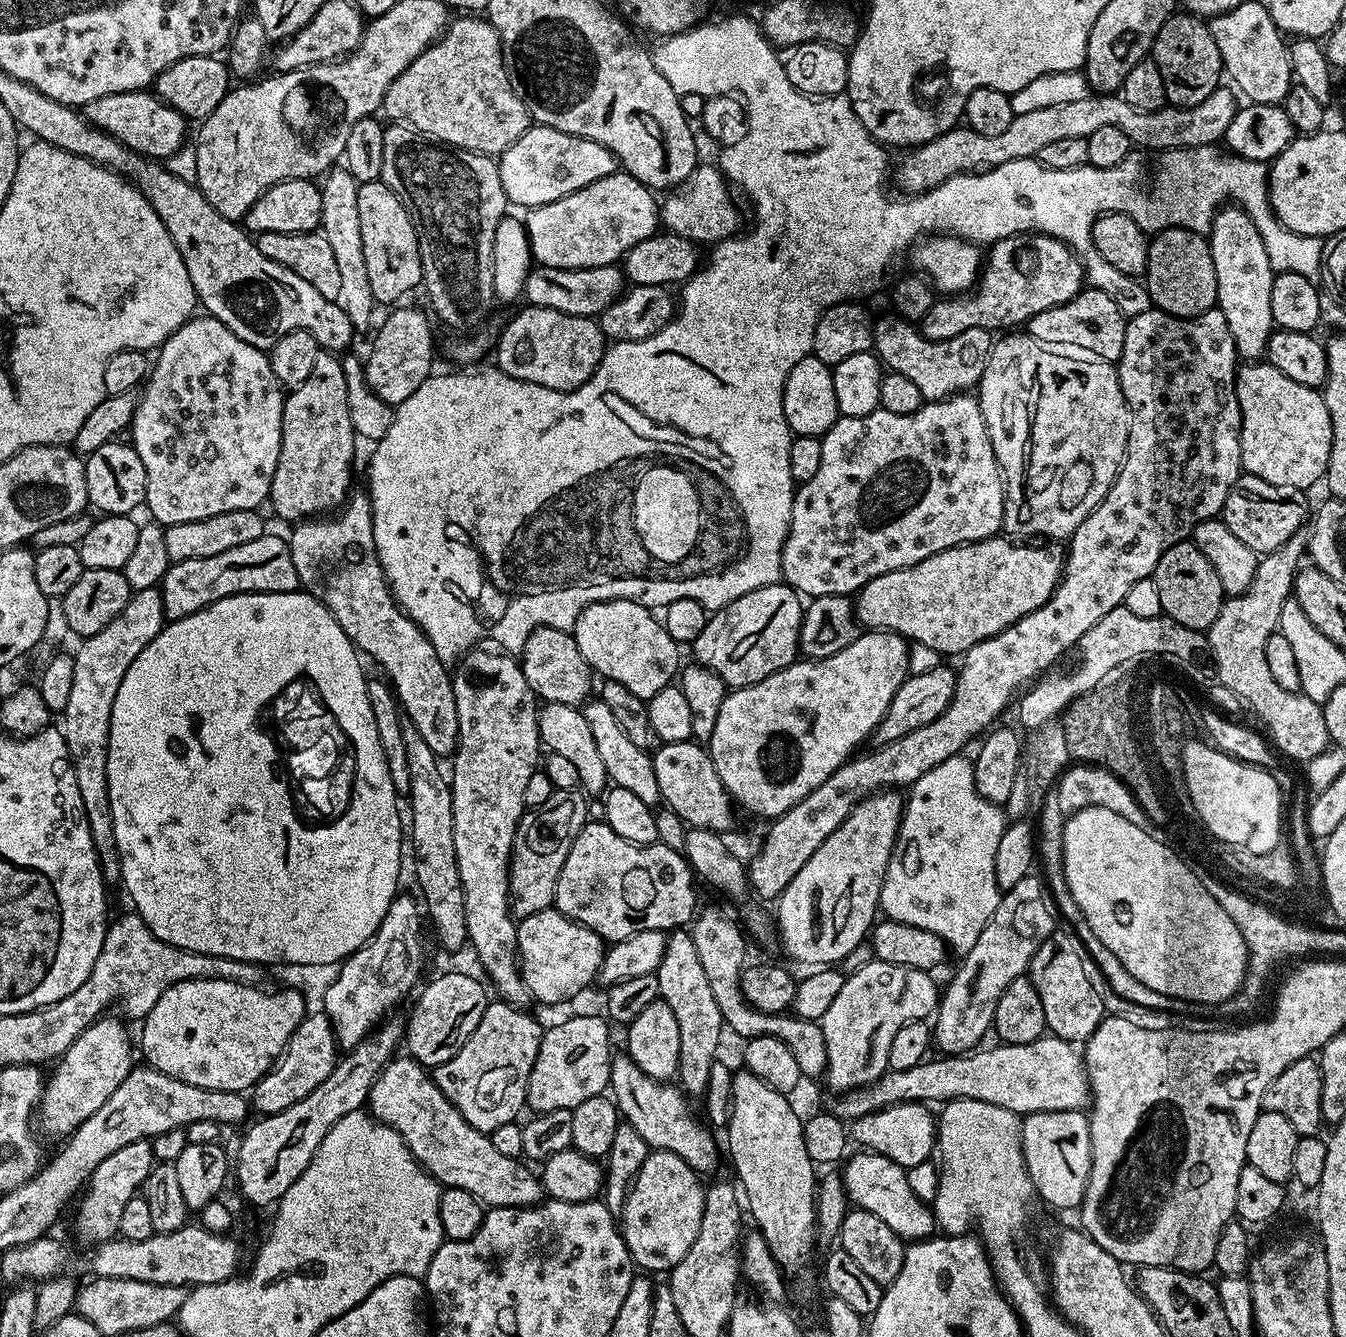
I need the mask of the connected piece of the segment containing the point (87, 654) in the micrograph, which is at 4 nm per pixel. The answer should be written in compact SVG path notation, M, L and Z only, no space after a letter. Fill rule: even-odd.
M159 587L138 589L126 602L122 614L93 636L85 636L79 641L80 649L74 652L74 687L70 689L70 699L66 701L62 713L62 731L68 753L72 755L74 774L78 778L78 790L86 810L92 841L96 854L100 857L100 873L109 885L121 883L120 855L114 842L114 826L110 818L110 798L106 762L108 761L108 735L110 734L110 714L114 710L114 698L126 670L146 650L146 646L163 630L166 621L162 610ZM104 823L104 828L100 828Z

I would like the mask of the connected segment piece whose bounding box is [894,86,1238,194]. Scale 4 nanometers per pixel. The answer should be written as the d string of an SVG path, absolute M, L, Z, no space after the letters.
M1227 87L1216 88L1210 98L1189 108L1165 106L1147 112L1130 106L1130 102L1126 102L1120 94L1089 94L1078 102L1041 106L1039 110L1013 116L1010 126L1006 126L1002 134L978 134L973 128L957 126L918 148L905 151L897 164L895 161L894 184L904 194L928 192L934 186L965 172L983 172L1002 166L1002 162L1031 160L1038 150L1043 150L1055 140L1088 138L1102 126L1118 126L1118 130L1124 131L1126 138L1130 138L1137 149L1157 148L1160 154L1167 154L1173 148L1211 148L1223 141L1224 132L1238 107L1237 93Z

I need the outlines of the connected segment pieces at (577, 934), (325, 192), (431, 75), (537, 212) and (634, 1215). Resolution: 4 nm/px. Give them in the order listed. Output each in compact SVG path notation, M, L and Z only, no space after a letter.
M555 907L523 917L516 925L516 951L520 973L533 1001L560 1004L572 1000L600 975L606 941L594 930L557 912Z
M333 167L321 183L322 218L320 231L334 251L337 259L338 274L341 276L341 289L337 304L346 311L353 329L357 332L366 331L372 320L372 312L376 310L373 290L370 289L370 280L367 277L365 254L362 251L361 223L358 213L358 188L357 181L347 168Z
M464 14L461 17L461 20L453 19L445 28L443 36L435 40L425 52L418 54L418 58L414 58L414 62L410 62L410 66L406 66L406 70L402 70L402 74L398 74L398 78L394 78L394 82L390 82L390 88L386 90L384 95L382 112L383 115L389 116L387 118L389 121L399 122L408 125L410 128L415 128L416 131L423 132L430 140L453 148L465 148L471 152L480 152L483 156L496 158L514 142L518 142L518 138L522 138L524 131L530 127L530 117L522 98L518 98L518 94L512 89L512 83L508 77L508 67L504 65L504 51L492 23L487 18L481 18L476 14Z
M617 170L574 194L531 209L526 216L526 227L533 261L546 268L593 268L623 261L625 254L638 246L638 242L657 235L658 200L652 196L655 196L653 189L647 184L636 180L629 172Z
M649 1151L648 1157L638 1170L636 1180L625 1199L622 1215L622 1231L628 1252L632 1255L632 1263L637 1269L648 1274L656 1272L671 1273L673 1268L690 1254L690 1246L694 1246L694 1238L698 1238L698 1230L702 1226L704 1213L705 1185L700 1185L701 1177L678 1154Z

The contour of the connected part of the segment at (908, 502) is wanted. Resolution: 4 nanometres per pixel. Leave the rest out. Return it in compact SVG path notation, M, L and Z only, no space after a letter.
M961 394L958 396L947 396L944 400L933 400L925 402L920 409L914 414L890 414L883 410L877 410L866 414L865 416L841 416L836 424L822 438L822 462L818 465L818 474L814 474L814 478L810 478L810 482L799 485L795 489L792 497L792 517L790 518L790 526L788 527L788 537L782 548L780 555L780 574L783 583L788 587L796 589L801 597L811 598L814 596L825 596L826 594L838 594L839 596L849 596L860 591L866 586L866 582L870 582L874 578L878 578L882 574L890 574L899 568L909 568L918 562L922 562L926 558L930 558L934 554L938 554L942 550L950 550L959 544L973 544L979 540L985 540L991 536L997 535L1004 527L1004 477L1000 475L1000 467L996 461L996 455L992 449L992 443L988 437L988 427L982 418L982 410L980 409L980 401L975 395Z

